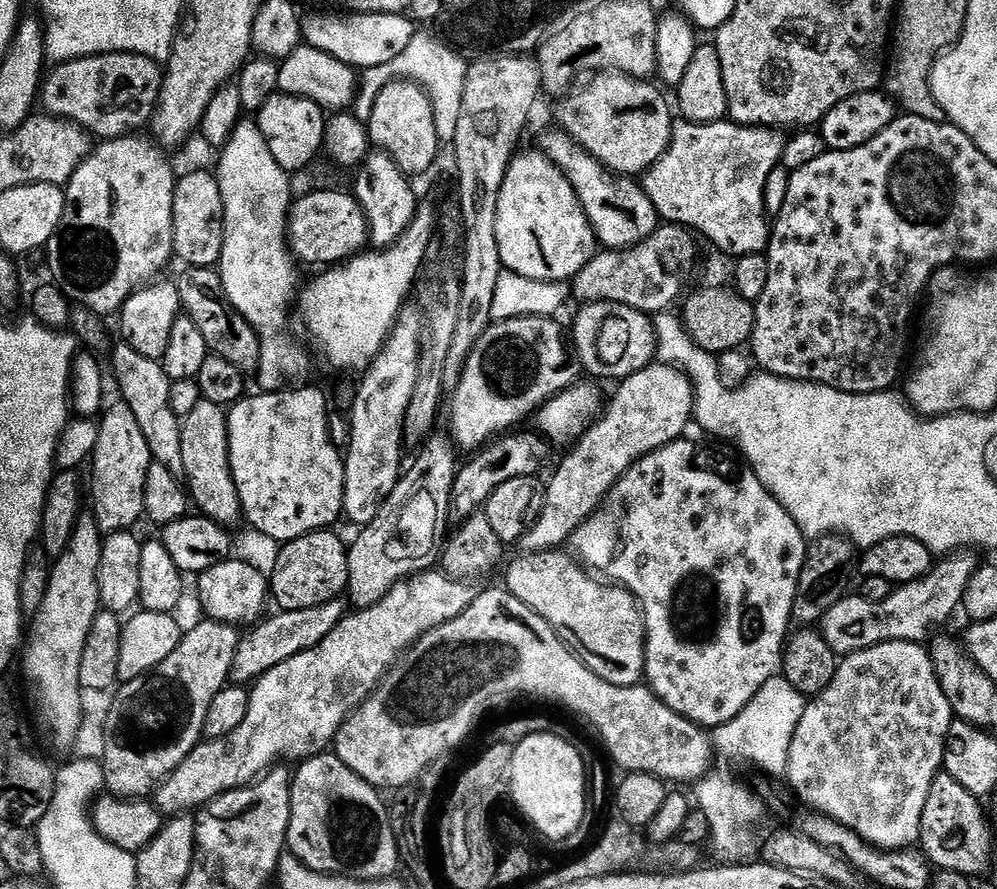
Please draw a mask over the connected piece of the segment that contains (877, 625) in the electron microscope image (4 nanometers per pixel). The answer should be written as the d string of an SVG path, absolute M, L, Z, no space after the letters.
M958 552L943 557L926 575L895 587L881 600L868 600L858 594L850 598L841 597L820 622L820 631L827 644L838 656L845 656L884 641L925 643L933 633L932 626L959 611L966 586L978 567L978 561L972 555L970 552Z

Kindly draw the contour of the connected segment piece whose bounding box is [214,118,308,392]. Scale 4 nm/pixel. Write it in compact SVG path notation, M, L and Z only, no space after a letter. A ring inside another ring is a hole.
M252 118L240 120L219 156L220 169L215 169L214 175L220 183L224 203L224 245L218 271L226 290L226 298L230 298L234 310L238 310L238 314L242 314L242 318L246 318L246 322L250 322L250 326L260 336L259 387L266 392L275 392L283 389L289 382L299 381L296 379L308 368L307 354L292 341L292 336L288 333L288 307L291 304L293 307L294 297L298 292L297 261L289 244L289 213L294 203L292 184L288 181L291 179L289 173L284 172L278 162L274 162L274 154L270 154L270 146L266 146L266 138L262 138L260 129Z

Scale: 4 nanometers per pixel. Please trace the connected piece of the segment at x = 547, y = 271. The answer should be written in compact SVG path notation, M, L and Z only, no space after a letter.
M540 150L513 155L504 180L508 184L508 202L512 204L502 220L510 220L514 244L514 250L510 248L506 254L510 258L518 256L516 274L549 282L571 281L598 251L596 232L578 194L557 164Z

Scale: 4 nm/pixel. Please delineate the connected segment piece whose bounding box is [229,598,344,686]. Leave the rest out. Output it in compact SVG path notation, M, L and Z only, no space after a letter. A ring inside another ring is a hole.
M335 599L322 606L314 606L307 610L279 611L276 616L263 619L246 635L239 639L233 656L233 664L229 679L238 686L246 686L261 678L274 666L290 659L294 654L312 649L329 633L334 625L339 624L344 610L342 600Z

